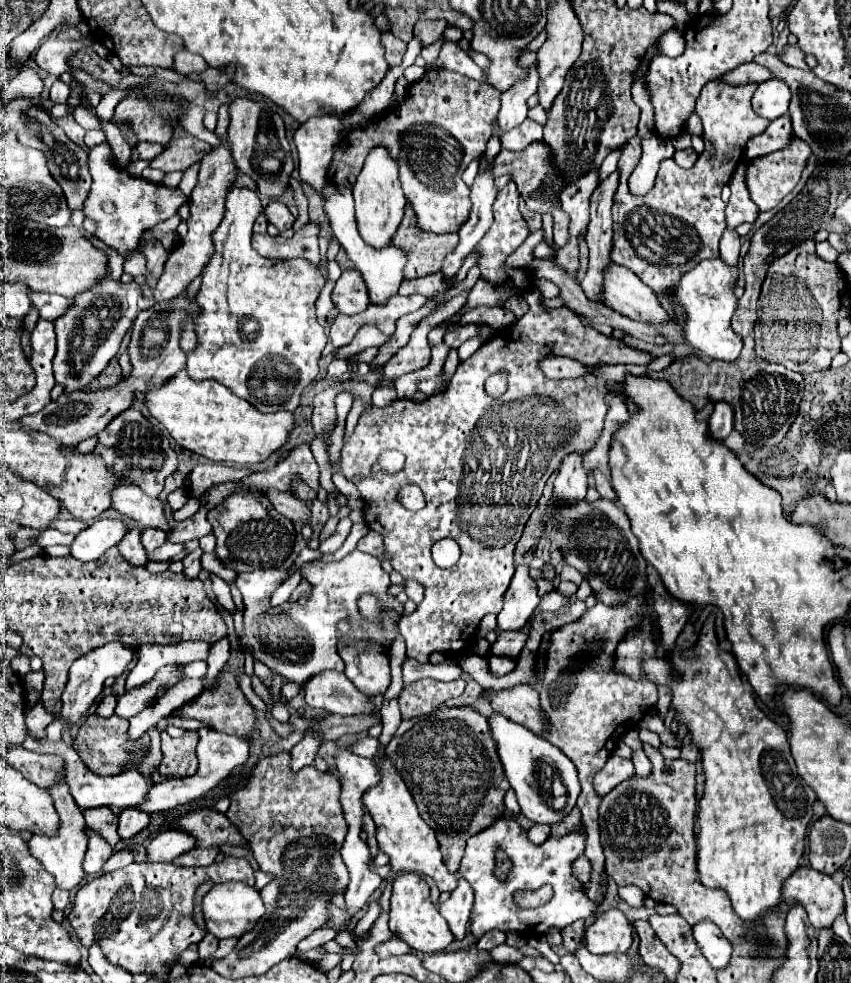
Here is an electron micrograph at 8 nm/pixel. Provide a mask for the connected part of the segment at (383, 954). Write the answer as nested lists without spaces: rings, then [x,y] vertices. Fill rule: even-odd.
[[[392,936],[392,940],[388,940],[388,942],[384,942],[384,944],[378,944],[378,946],[375,947],[375,951],[380,958],[388,958],[388,956],[396,956],[396,954],[408,954],[410,948],[408,948],[408,944],[404,944],[400,938]]]

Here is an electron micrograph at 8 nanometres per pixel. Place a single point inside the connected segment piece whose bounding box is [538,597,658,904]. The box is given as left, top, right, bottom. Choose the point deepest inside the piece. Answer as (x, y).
(591, 707)

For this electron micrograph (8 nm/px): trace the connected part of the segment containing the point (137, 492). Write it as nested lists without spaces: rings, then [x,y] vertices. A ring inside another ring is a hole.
[[[118,486],[112,492],[112,508],[142,526],[160,528],[166,532],[166,540],[170,540],[172,526],[166,524],[164,504],[160,498],[146,496],[138,486]]]

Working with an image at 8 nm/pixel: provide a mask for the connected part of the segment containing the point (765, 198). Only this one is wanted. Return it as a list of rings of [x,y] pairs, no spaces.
[[[794,138],[792,144],[788,148],[784,148],[782,152],[766,154],[766,156],[760,156],[760,158],[748,162],[746,182],[748,182],[750,196],[756,202],[756,206],[760,208],[760,212],[776,208],[782,202],[782,198],[792,192],[792,188],[798,184],[798,180],[802,176],[802,170],[808,164],[808,156],[810,156],[808,144],[804,144],[800,138]]]

